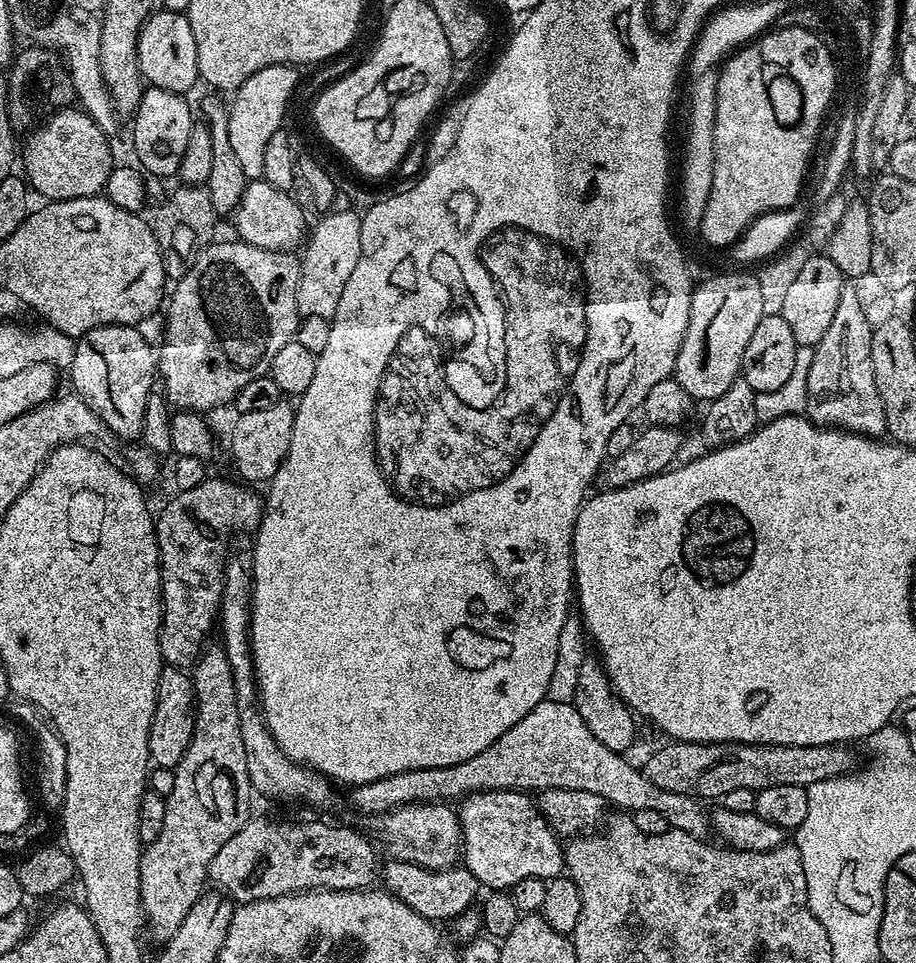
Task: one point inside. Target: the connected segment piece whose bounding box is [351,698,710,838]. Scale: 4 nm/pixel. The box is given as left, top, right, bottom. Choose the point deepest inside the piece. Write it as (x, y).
(551, 748)

